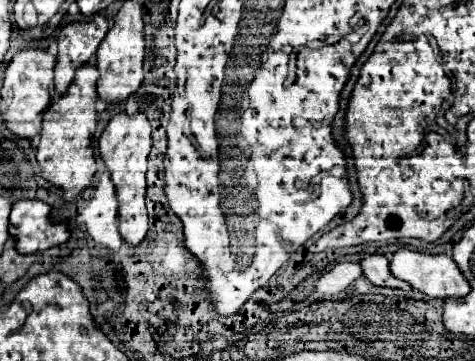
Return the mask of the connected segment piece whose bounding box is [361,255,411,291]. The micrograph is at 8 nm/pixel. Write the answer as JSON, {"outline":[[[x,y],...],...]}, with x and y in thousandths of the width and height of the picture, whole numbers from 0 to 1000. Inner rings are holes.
{"outline":[[[773,706],[760,723],[760,740],[764,740],[764,762],[794,795],[836,795],[836,801],[865,806],[865,789],[857,778],[844,778],[823,762],[819,723],[811,706]]]}

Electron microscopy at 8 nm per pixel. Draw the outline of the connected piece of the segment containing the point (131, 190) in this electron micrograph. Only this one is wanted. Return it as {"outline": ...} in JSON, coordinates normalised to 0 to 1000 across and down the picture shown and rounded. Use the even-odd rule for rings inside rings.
{"outline":[[[301,313],[242,319],[208,380],[208,429],[234,479],[234,501],[242,512],[246,557],[251,557],[251,645],[263,673],[293,679],[305,662],[314,634],[309,579],[305,579],[305,474],[309,435],[318,418],[318,346]]]}

